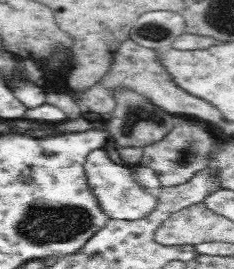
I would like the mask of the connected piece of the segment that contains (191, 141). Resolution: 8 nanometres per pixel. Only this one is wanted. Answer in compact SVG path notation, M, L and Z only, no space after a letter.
M187 121L186 124L176 127L163 141L144 147L141 165L151 169L164 188L182 185L199 171L208 168L209 153L214 141L216 139L204 125L194 125Z

